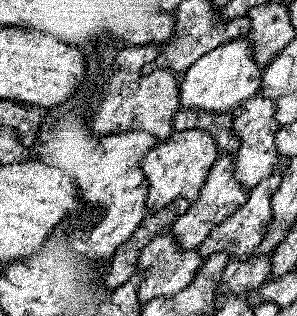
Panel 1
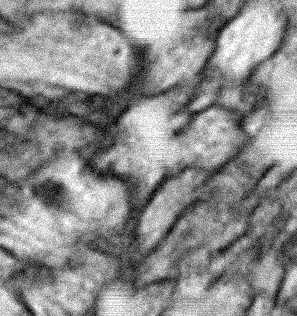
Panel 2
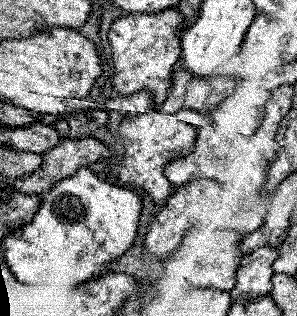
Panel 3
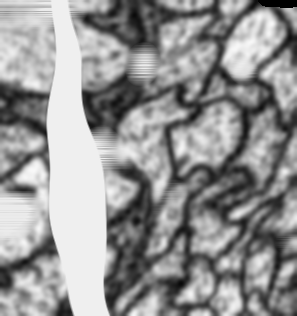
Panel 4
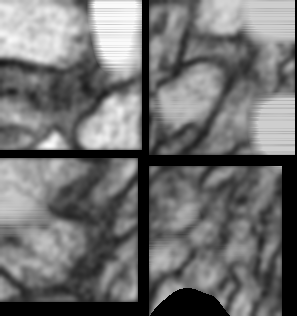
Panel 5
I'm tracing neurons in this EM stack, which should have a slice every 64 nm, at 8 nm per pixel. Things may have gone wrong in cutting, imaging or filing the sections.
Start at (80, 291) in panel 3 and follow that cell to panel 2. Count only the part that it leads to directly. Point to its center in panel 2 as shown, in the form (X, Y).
(70, 293)

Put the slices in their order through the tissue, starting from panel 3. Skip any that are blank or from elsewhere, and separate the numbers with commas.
3, 2, 4, 5, 1

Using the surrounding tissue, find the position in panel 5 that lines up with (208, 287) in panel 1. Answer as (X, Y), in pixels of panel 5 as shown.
(207, 229)

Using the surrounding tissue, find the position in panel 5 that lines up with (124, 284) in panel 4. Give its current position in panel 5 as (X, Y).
(111, 255)

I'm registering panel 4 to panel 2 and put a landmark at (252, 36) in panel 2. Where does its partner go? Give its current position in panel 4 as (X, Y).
(256, 34)

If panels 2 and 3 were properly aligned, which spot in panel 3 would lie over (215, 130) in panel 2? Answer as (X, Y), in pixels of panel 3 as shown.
(217, 142)

